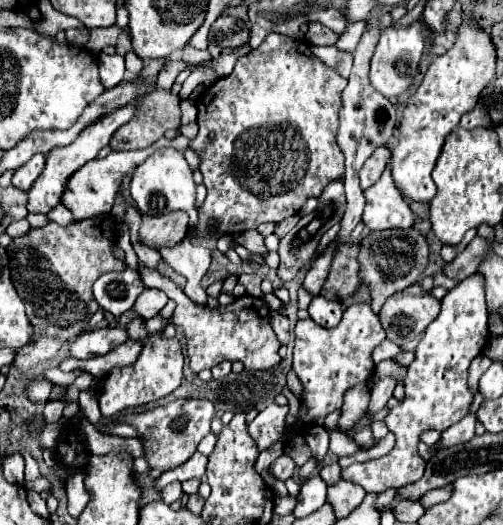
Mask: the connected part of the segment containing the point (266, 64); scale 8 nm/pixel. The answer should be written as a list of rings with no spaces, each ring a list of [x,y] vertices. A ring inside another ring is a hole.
[[[270,33],[258,49],[238,59],[228,77],[220,77],[204,89],[204,93],[194,99],[200,131],[190,141],[190,149],[200,157],[200,171],[208,195],[198,209],[198,223],[190,239],[214,237],[216,233],[242,233],[268,221],[280,223],[296,215],[308,197],[318,197],[330,181],[342,179],[344,157],[334,137],[344,87],[346,79],[314,57],[308,41]]]

